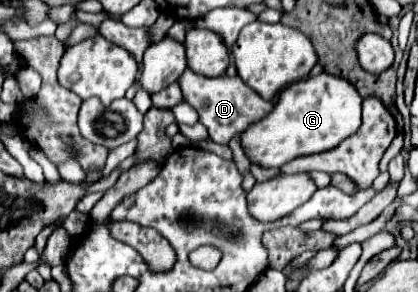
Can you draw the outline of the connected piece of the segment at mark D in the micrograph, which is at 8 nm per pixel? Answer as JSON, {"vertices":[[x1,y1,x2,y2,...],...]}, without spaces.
{"vertices":[[185,69,185,73,177,79,177,83,183,91,183,99,197,109,199,121,207,127,209,137,221,145,229,143,229,139,235,133,241,133,255,121,263,119,273,109,271,101,265,101,263,97,259,97,239,77,227,77,227,75,203,77,203,75,193,73,191,69]]}

